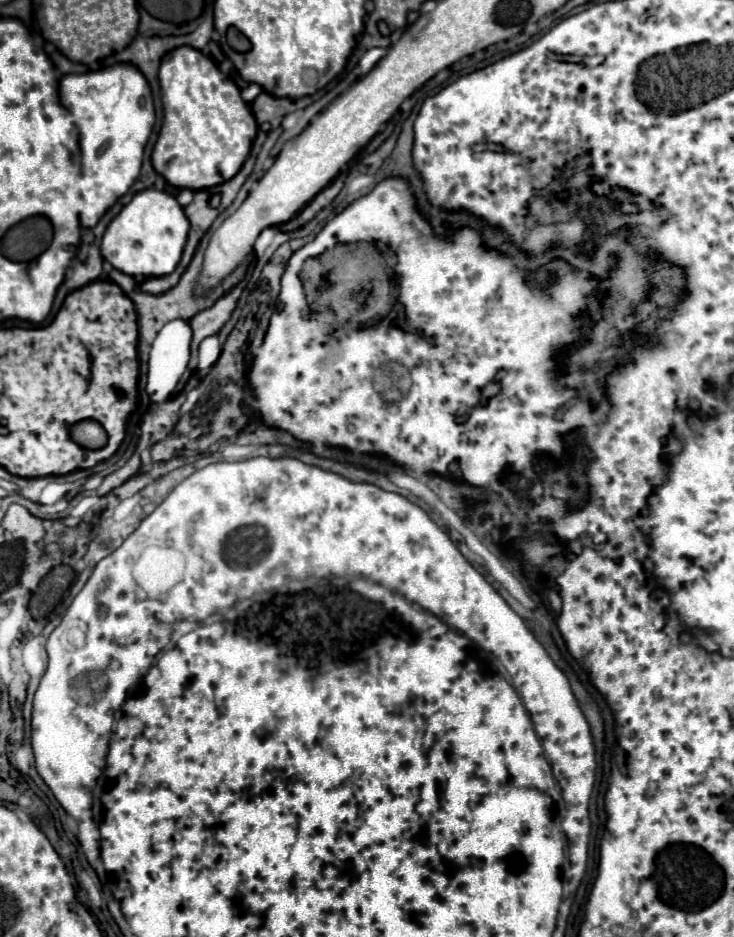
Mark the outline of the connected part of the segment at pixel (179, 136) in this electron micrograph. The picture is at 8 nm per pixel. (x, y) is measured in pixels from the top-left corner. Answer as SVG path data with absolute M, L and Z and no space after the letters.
M178 47L170 51L160 65L160 87L164 103L164 123L158 135L158 141L152 151L154 169L178 189L210 189L232 179L242 163L246 161L252 141L258 133L258 125L250 107L242 101L238 87L224 77L215 61L192 47Z

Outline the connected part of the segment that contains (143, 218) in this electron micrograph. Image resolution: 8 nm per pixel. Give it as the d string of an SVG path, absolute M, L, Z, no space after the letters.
M144 189L112 219L102 237L102 257L126 275L164 277L170 275L180 263L190 223L178 201L158 189Z

